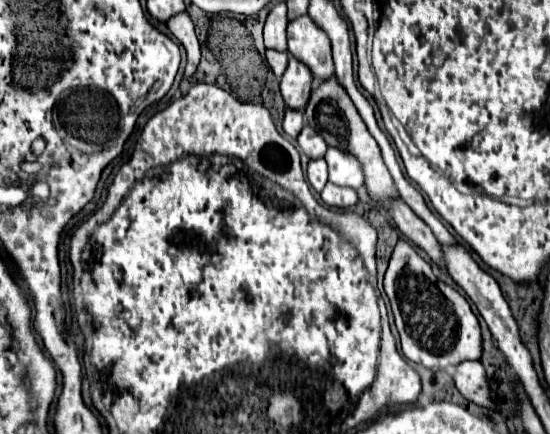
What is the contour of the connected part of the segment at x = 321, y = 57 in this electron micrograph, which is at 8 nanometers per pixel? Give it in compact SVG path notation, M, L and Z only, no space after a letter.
M300 16L296 20L292 20L288 24L288 52L300 60L302 64L308 66L308 70L314 76L314 86L318 86L320 82L328 80L334 76L334 62L332 62L332 50L330 50L330 40L328 36L312 22L310 16Z

